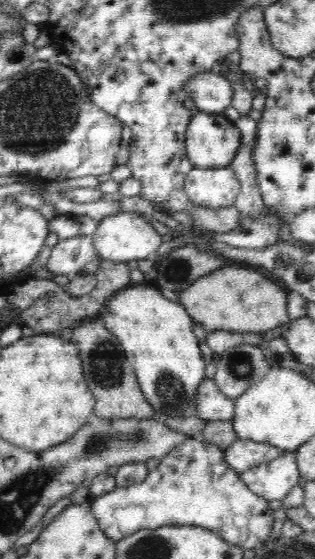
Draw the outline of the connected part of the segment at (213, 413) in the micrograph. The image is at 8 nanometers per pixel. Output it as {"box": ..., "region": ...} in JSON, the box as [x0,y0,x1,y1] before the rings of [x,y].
{"box":[195,378,234,422],"region":[[[205,378],[198,387],[195,408],[196,416],[205,422],[231,420],[234,414],[234,398],[219,393],[213,378]]]}

